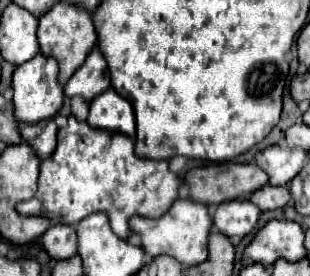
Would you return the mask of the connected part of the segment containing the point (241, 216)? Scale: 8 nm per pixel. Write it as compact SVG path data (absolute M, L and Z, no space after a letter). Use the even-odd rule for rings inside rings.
M230 200L218 204L212 222L218 232L228 238L244 238L248 236L258 224L260 210L250 200Z

